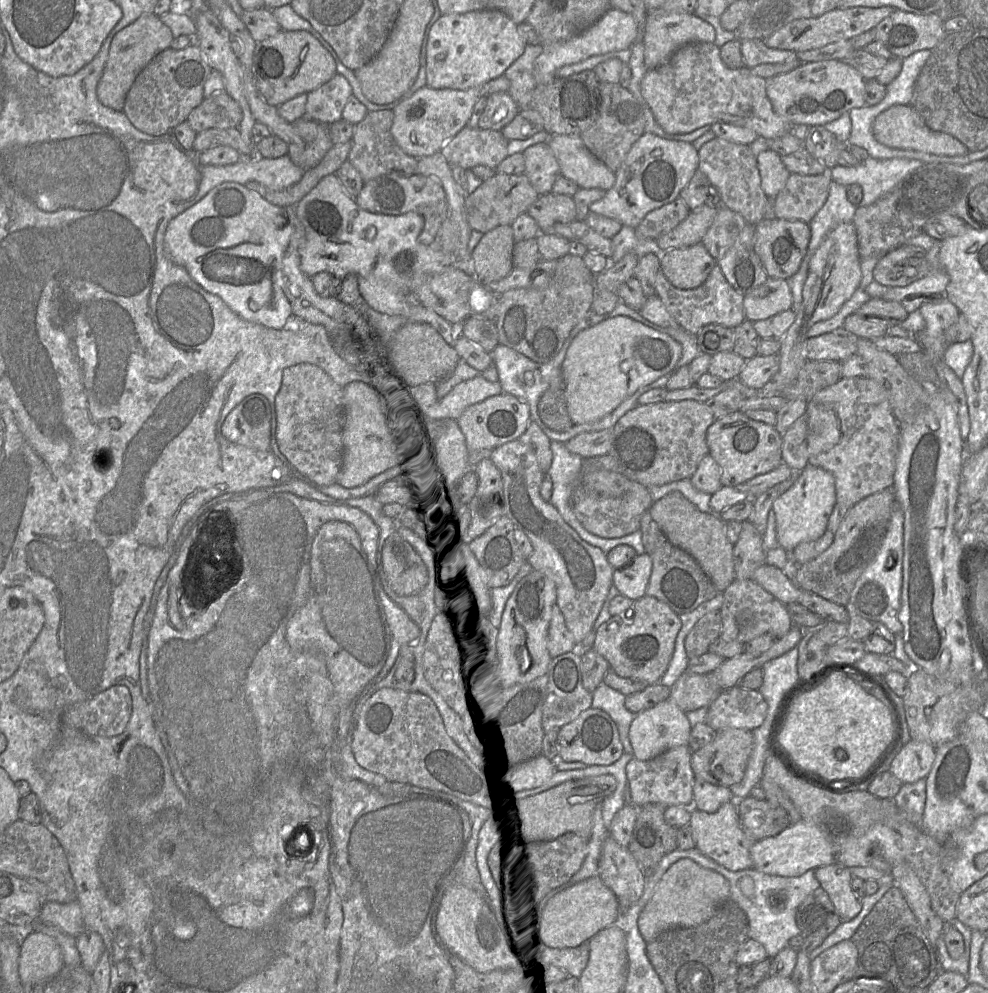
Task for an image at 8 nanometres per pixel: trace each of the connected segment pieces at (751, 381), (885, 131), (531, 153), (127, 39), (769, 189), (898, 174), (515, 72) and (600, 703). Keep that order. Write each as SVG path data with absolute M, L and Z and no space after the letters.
M755 355L746 360L737 379L751 389L761 390L777 373L778 369L778 355Z
M897 104L884 110L875 118L872 132L878 142L890 148L912 149L944 156L961 156L969 152L967 146L954 136L930 129L910 104Z
M547 142L529 146L522 153L525 175L539 195L552 192L553 184L561 175L560 166Z
M142 14L113 37L102 76L97 85L97 98L102 105L122 111L128 91L142 69L161 51L169 48L174 36L171 29L154 14Z
M773 150L762 151L757 157L761 187L769 199L773 199L785 186L791 174L782 163L781 156Z
M868 157L856 166L836 165L828 171L832 181L845 187L851 184L860 185L863 199L859 206L866 206L893 190L924 164L918 159L911 158L876 159Z
M527 44L523 54L503 74L510 81L507 92L520 110L530 107L532 93L536 87L533 74L534 62L542 50L541 44Z
M602 683L593 692L592 707L601 709L609 714L617 725L623 751L634 756L629 738L629 730L635 714L626 708L625 699L626 696L624 694Z

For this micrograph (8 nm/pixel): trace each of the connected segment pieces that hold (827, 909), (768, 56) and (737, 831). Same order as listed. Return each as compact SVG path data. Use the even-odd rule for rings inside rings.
M819 887L798 906L796 923L804 938L810 934L826 938L842 923L842 919L827 892Z
M760 39L741 41L741 54L744 67L753 68L760 64L783 63L797 59L796 52L769 48Z
M737 801L723 804L714 813L706 813L692 808L689 827L695 841L695 848L707 857L731 871L752 868L753 862L750 850L756 841L748 837L742 828L737 810Z

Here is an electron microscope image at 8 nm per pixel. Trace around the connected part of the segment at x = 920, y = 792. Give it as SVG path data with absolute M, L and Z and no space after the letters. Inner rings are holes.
M925 778L914 783L902 783L899 792L892 800L904 813L907 820L920 826L926 800Z

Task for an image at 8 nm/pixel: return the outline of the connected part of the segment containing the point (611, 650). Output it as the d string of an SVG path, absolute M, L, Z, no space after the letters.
M644 595L624 614L612 616L597 629L592 649L602 655L619 676L641 680L647 685L656 684L672 659L681 626L680 615L667 604Z

